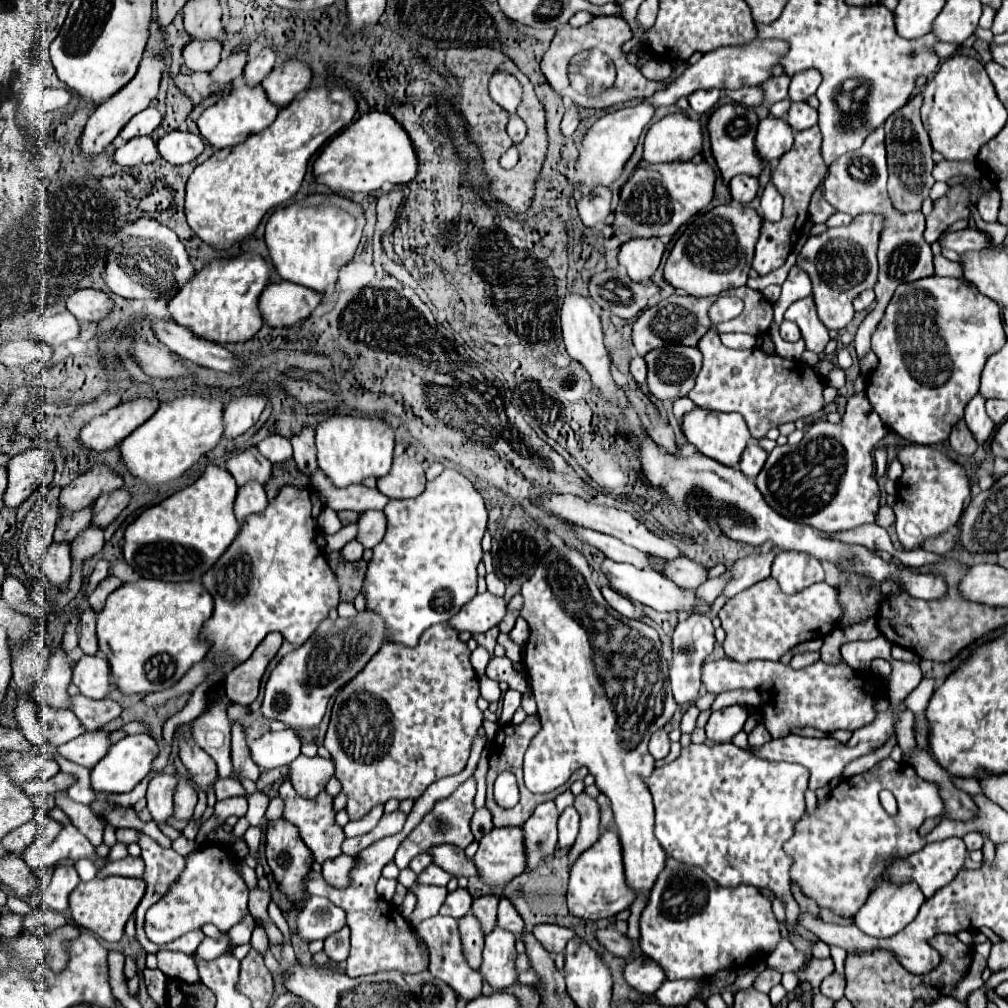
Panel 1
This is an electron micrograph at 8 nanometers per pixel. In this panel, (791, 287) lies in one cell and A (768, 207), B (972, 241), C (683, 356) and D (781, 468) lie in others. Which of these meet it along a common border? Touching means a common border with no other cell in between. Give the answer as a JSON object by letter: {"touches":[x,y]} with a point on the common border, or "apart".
{"A":"apart","B":"apart","C":"apart","D":"apart"}

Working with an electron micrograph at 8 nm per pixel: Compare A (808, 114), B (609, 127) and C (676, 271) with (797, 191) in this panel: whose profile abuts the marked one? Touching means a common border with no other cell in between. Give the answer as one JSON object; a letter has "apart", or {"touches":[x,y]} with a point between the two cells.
{"A":{"touches":[805,129]},"B":"apart","C":{"touches":[756,243]}}

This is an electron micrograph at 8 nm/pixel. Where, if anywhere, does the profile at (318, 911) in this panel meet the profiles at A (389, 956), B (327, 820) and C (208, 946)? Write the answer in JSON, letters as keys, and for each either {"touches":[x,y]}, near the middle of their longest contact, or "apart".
{"A":{"touches":[334,905]},"B":"apart","C":"apart"}

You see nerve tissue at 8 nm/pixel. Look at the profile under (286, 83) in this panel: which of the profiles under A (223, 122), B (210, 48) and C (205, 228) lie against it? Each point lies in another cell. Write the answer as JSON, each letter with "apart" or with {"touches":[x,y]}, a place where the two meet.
{"A":{"touches":[268,96]},"B":"apart","C":{"touches":[295,99]}}

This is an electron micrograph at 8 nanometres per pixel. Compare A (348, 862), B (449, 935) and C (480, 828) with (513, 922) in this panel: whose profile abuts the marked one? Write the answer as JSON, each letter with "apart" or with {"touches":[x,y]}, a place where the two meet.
{"A":"apart","B":"apart","C":"apart"}

